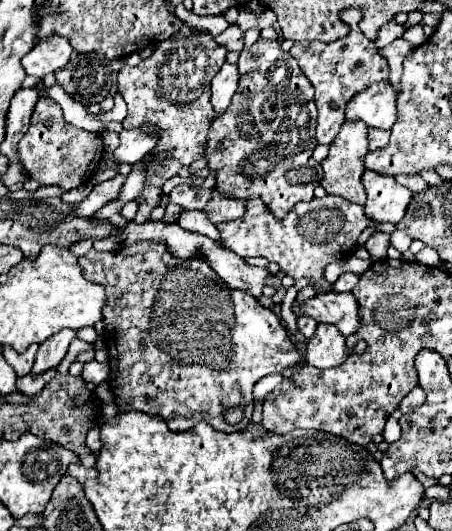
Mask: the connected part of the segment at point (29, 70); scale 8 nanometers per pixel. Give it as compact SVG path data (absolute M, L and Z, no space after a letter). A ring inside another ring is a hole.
M50 36L48 40L40 40L24 58L22 58L22 66L26 70L26 74L36 76L36 78L44 78L48 72L56 72L60 68L64 68L68 64L72 56L72 46L64 36Z

